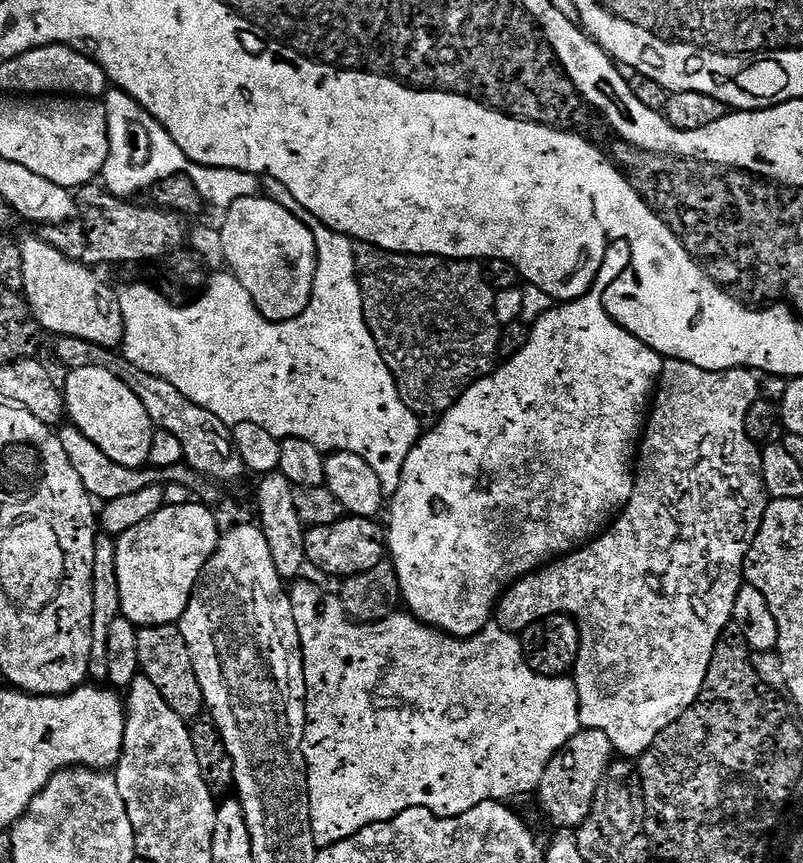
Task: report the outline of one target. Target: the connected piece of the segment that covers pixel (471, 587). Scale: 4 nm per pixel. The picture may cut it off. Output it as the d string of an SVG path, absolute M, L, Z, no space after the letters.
M583 299L564 302L538 317L527 329L528 337L522 340L516 353L507 357L497 372L492 372L489 376L481 375L473 380L471 386L458 397L456 405L424 432L408 451L404 463L399 465L400 481L392 492L392 501L389 504L387 501L386 504L386 552L390 560L392 556L396 580L404 591L405 602L413 608L411 611L420 612L419 619L427 627L439 630L449 637L479 637L479 632L490 624L490 613L505 590L511 588L517 580L531 576L557 558L563 558L589 543L609 523L613 513L625 503L630 480L628 476L624 477L624 451L632 439L637 439L636 427L639 429L642 424L640 407L648 396L648 372L624 353L623 346L612 337L612 332L608 329L609 321L592 316L591 310L584 303Z

